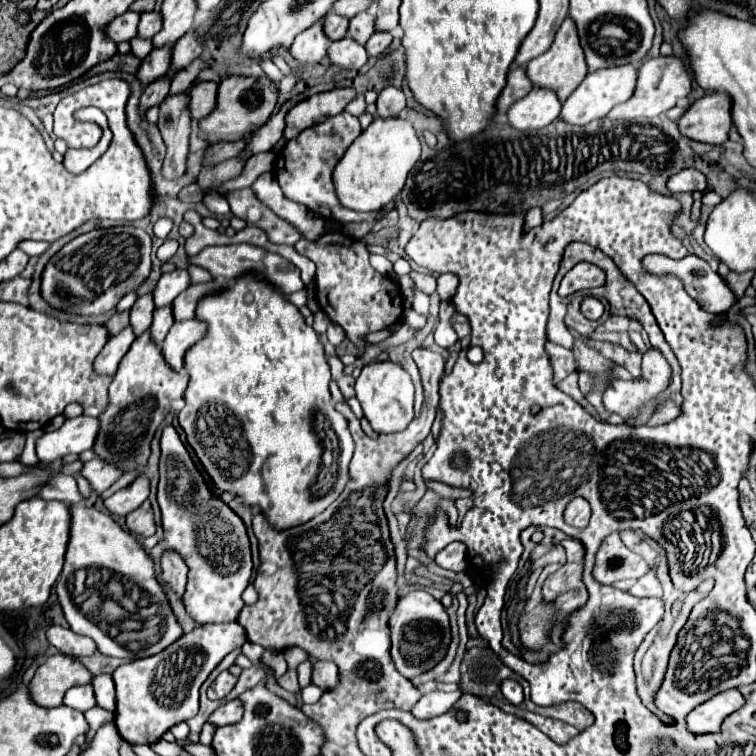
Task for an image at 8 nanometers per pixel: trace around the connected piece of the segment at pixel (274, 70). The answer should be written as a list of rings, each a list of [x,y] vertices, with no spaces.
[[[262,58],[258,64],[262,66],[262,70],[266,72],[266,76],[268,76],[268,78],[272,78],[272,80],[276,80],[276,82],[280,82],[280,80],[282,80],[282,72],[278,70],[278,66],[276,66],[270,58]]]

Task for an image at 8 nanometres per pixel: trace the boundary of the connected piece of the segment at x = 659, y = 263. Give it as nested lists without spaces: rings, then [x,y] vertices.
[[[648,254],[648,258],[644,258],[644,268],[650,274],[672,274],[682,278],[688,296],[708,312],[728,312],[736,302],[734,294],[718,272],[714,272],[706,260],[694,254],[688,254],[682,260],[670,260],[662,254]]]

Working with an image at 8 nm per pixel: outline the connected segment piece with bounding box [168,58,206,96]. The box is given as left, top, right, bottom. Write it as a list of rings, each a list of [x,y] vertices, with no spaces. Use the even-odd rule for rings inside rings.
[[[196,58],[196,60],[186,68],[186,70],[176,72],[176,74],[172,76],[172,82],[170,82],[170,94],[168,94],[168,96],[176,96],[178,92],[188,90],[190,84],[196,80],[198,72],[200,72],[204,66],[206,66],[206,64],[204,64],[200,58]]]

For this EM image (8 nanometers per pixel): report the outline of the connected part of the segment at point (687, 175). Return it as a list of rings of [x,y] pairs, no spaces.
[[[686,168],[686,170],[680,170],[678,174],[670,176],[668,182],[666,182],[666,188],[676,194],[676,192],[704,192],[706,190],[706,176],[698,170],[692,170],[692,168]]]

